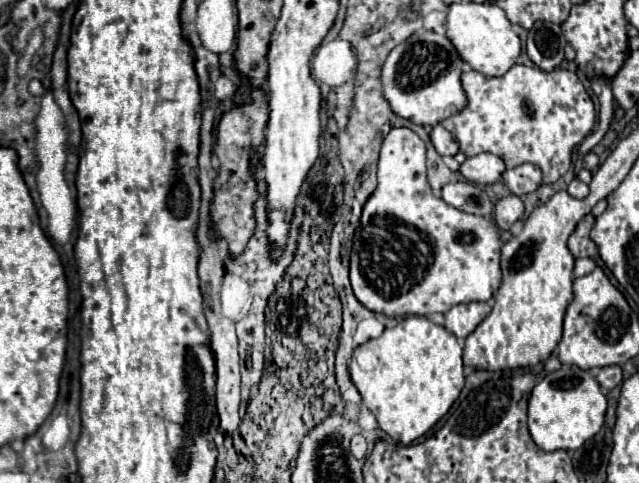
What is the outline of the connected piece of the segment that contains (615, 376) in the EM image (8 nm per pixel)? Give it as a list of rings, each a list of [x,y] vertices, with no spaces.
[[[611,365],[611,367],[601,369],[599,375],[597,375],[597,381],[599,381],[601,387],[605,387],[605,389],[613,389],[615,385],[619,385],[619,383],[623,381],[623,377],[621,377],[621,367]]]

